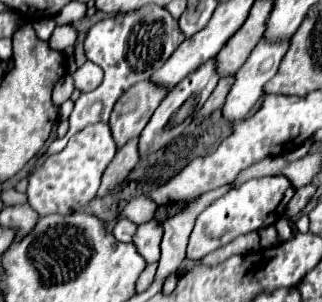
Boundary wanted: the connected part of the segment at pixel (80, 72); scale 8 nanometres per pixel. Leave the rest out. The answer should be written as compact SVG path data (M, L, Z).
M86 60L74 74L72 74L72 80L74 80L74 88L78 88L80 92L88 92L88 90L94 90L100 80L102 80L102 68L98 64L94 64L92 60Z

